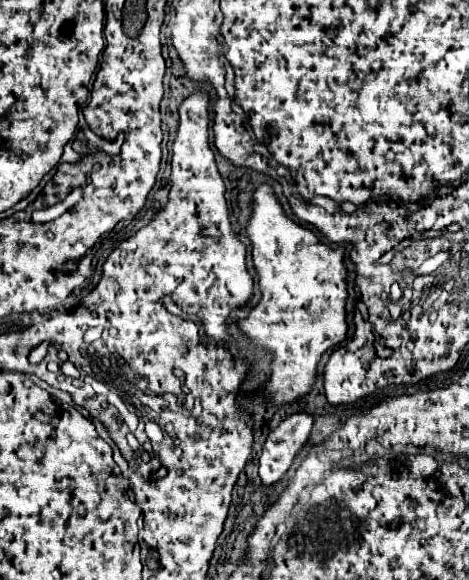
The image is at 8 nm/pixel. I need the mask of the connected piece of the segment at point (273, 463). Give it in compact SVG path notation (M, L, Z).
M296 412L284 418L268 434L264 442L264 450L260 454L260 478L266 486L278 482L286 474L296 454L306 444L312 424L314 424L314 418L310 414Z

